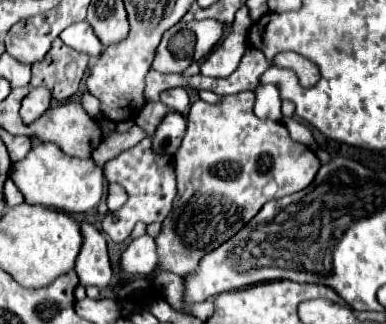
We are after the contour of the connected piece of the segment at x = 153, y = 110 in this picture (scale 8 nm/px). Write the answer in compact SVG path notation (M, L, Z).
M147 103L143 109L141 109L141 113L137 113L137 119L135 119L135 123L151 137L153 133L155 133L155 129L157 129L157 125L163 121L163 117L167 115L167 107L163 105L163 103Z

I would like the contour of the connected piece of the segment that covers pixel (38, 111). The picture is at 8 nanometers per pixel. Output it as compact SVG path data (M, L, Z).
M31 89L25 97L23 97L23 103L21 103L21 119L25 123L33 123L37 121L49 107L51 107L51 93L49 89Z

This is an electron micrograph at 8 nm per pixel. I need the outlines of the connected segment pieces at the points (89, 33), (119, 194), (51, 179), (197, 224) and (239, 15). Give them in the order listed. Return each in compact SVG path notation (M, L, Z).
M81 21L77 25L69 25L65 31L61 31L59 37L63 39L65 45L73 47L75 51L87 53L91 57L99 57L101 51L103 51L101 41L93 33L93 29L87 25L87 21Z
M109 183L109 187L107 187L107 207L109 207L109 211L121 209L121 205L125 201L127 201L125 189L121 189L121 185L117 185L117 183Z
M39 143L37 147L33 147L25 161L19 161L15 165L11 179L21 191L25 203L51 207L65 213L87 213L105 197L105 177L103 171L93 163L93 159L69 157L53 143Z
M243 91L223 97L221 105L209 105L201 99L191 105L187 113L187 133L181 141L179 151L175 153L179 193L173 203L173 211L167 215L161 225L161 233L155 237L159 255L157 269L169 269L181 277L195 271L205 253L213 251L229 237L233 237L267 201L297 193L315 179L321 167L315 153L309 147L293 141L283 123L263 121L255 117L253 103L255 93Z
M246 5L235 14L235 19L232 24L232 31L225 39L225 45L217 47L201 65L201 75L207 77L229 77L245 49L247 49L248 34L252 25L252 20L249 17L249 10Z

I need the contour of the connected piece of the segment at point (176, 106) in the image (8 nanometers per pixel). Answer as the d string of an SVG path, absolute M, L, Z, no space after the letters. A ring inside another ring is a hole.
M167 89L165 93L161 93L161 101L173 109L173 111L179 111L179 113L187 113L189 109L189 95L187 91L181 91L181 89Z

